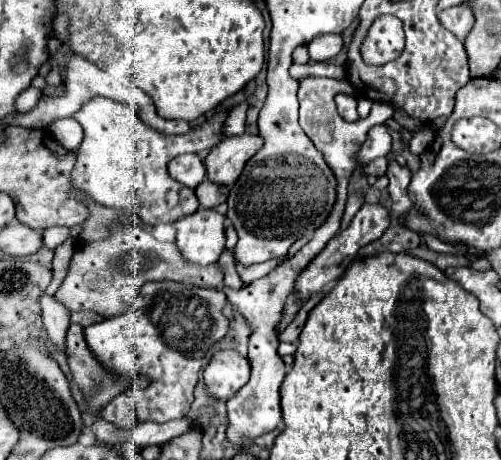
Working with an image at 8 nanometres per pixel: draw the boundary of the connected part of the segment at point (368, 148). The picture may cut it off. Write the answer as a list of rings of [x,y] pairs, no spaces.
[[[386,125],[372,127],[368,131],[368,139],[360,145],[360,151],[356,153],[356,161],[358,163],[370,163],[376,157],[388,155],[390,147],[392,147],[392,137],[388,133],[388,127]]]

